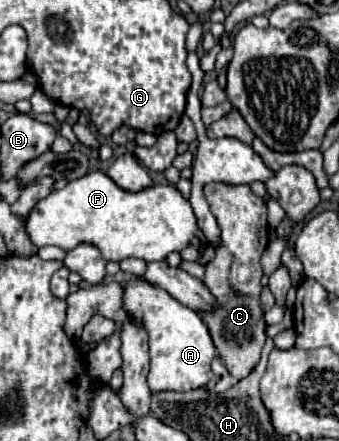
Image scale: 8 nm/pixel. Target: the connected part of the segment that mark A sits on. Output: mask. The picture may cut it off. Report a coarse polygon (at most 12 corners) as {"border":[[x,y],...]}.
{"border":[[143,278],[123,310],[149,334],[151,392],[213,378],[205,320]]}

